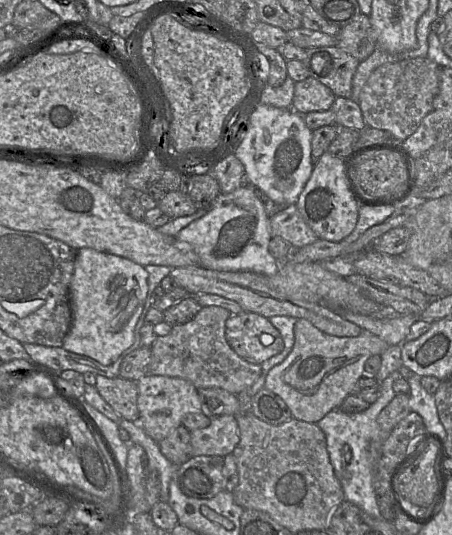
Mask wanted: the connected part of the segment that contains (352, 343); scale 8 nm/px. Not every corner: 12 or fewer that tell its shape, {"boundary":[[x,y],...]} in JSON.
{"boundary":[[305,318],[265,389],[317,423],[357,393],[390,345],[327,334]]}

